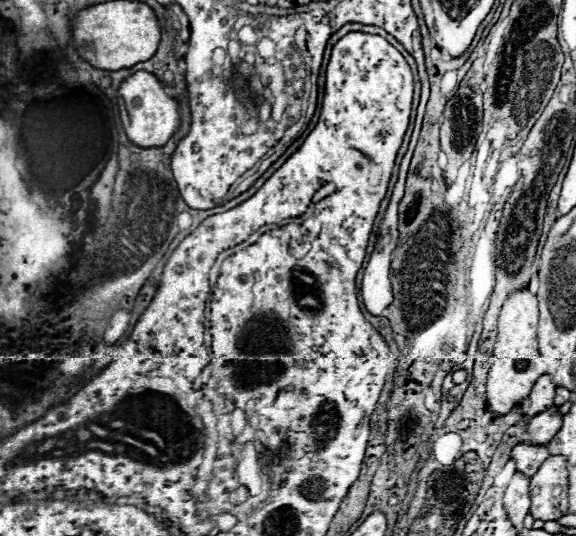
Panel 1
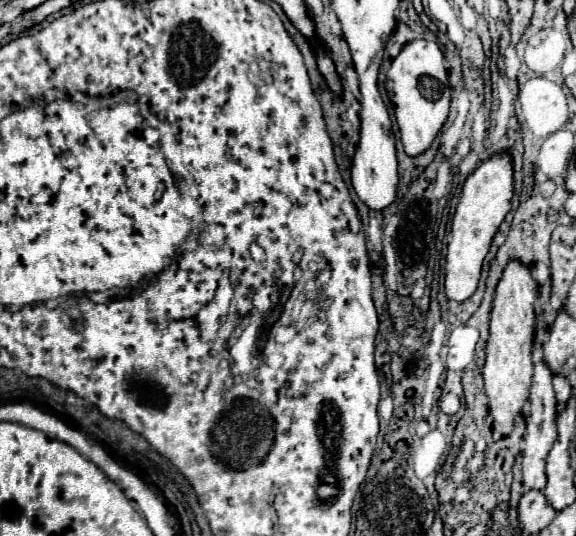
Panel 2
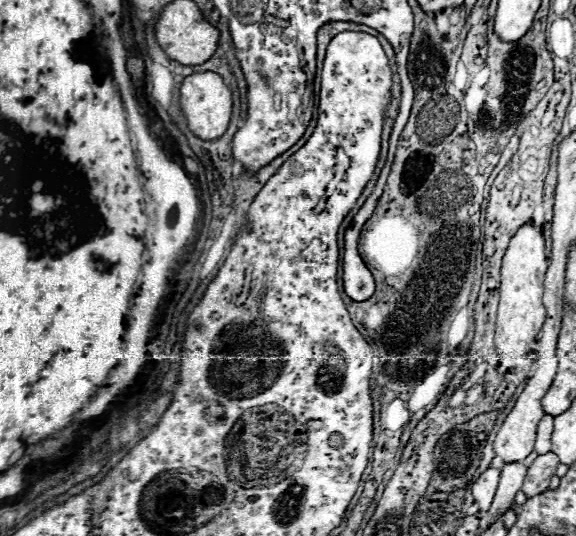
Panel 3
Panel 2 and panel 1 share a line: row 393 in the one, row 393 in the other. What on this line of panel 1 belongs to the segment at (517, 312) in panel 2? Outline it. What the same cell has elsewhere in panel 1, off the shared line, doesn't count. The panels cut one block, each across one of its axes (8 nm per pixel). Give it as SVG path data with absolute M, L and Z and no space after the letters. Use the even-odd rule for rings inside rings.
M518 290L510 294L498 318L498 338L492 350L492 368L488 372L488 384L486 384L488 406L496 416L508 414L514 406L518 406L524 398L528 398L534 382L542 374L546 374L546 366L538 354L536 326L538 326L536 298L528 290Z

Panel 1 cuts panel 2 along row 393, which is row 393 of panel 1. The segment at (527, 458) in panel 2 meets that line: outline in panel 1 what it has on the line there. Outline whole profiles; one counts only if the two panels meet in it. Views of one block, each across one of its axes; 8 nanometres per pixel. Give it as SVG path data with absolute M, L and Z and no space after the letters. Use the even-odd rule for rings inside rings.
M546 374L540 376L536 380L530 396L528 396L526 414L528 416L536 416L536 414L544 412L548 406L552 406L552 402L554 402L554 390L556 390L556 386L552 384L552 380Z

